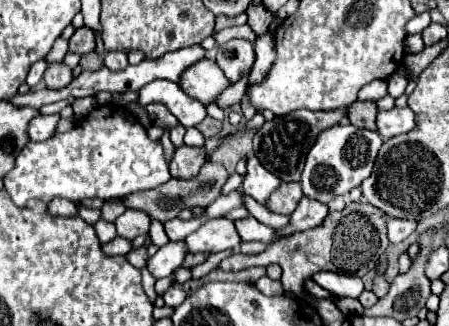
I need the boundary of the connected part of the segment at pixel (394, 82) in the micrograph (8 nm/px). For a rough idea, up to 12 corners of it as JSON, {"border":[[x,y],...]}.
{"border":[[393,74],[389,78],[389,94],[393,98],[405,92],[407,80]]}

